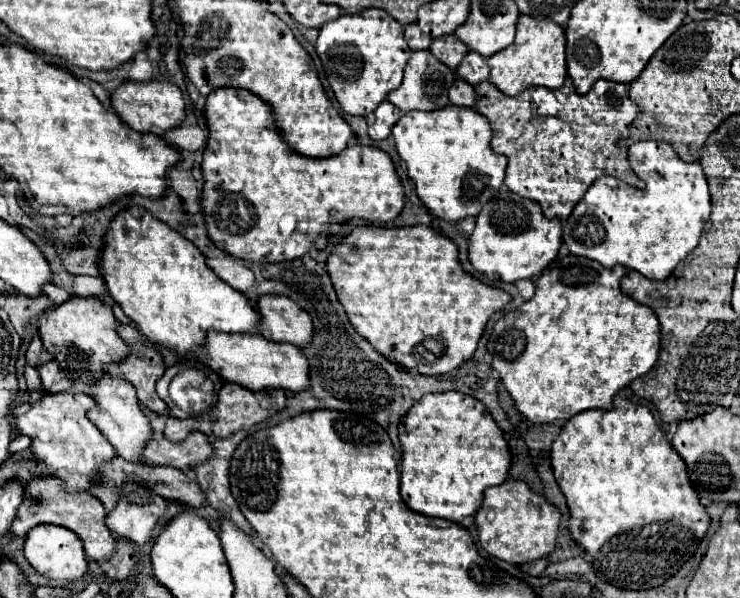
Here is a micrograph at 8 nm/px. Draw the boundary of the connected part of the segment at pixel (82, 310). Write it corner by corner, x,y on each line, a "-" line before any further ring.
70,297
56,309
40,315
40,337
44,347
54,355
58,365
68,377
78,373
92,373
92,377
106,375
104,367
110,363
120,363
130,355
130,345
118,335
120,321
96,297

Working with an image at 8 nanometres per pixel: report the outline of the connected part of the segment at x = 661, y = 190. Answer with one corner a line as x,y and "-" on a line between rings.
638,141
632,143
630,161
634,173
646,183
644,189
636,189
630,185
618,185
614,177
600,177
596,179
580,203
574,207
572,215
562,221
562,239
574,255
594,259
604,267
624,265
626,269
634,269
648,279
666,279
674,267
690,255
702,235
704,225
712,213
710,201
710,187
700,163
686,163
674,155
674,147
662,141

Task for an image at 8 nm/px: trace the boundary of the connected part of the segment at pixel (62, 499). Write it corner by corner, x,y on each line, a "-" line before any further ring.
44,477
44,479
34,479
26,485
26,491
30,493
30,497
38,499
38,505
34,503
22,503
18,509
18,517
12,523
12,535
20,535
24,537
32,527
40,525
40,523
54,523
54,525
62,525
72,529
84,543
84,551
88,559
94,561
106,561
110,557
114,557
116,553
116,541
110,535
104,519
106,519
106,511
104,505
100,503
100,499
96,499
92,493
84,491
84,493
68,493
64,483
58,477

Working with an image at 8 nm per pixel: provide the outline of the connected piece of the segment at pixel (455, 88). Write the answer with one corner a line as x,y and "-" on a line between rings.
456,79
450,87
450,103
458,107
472,107
476,101
476,91
464,79

